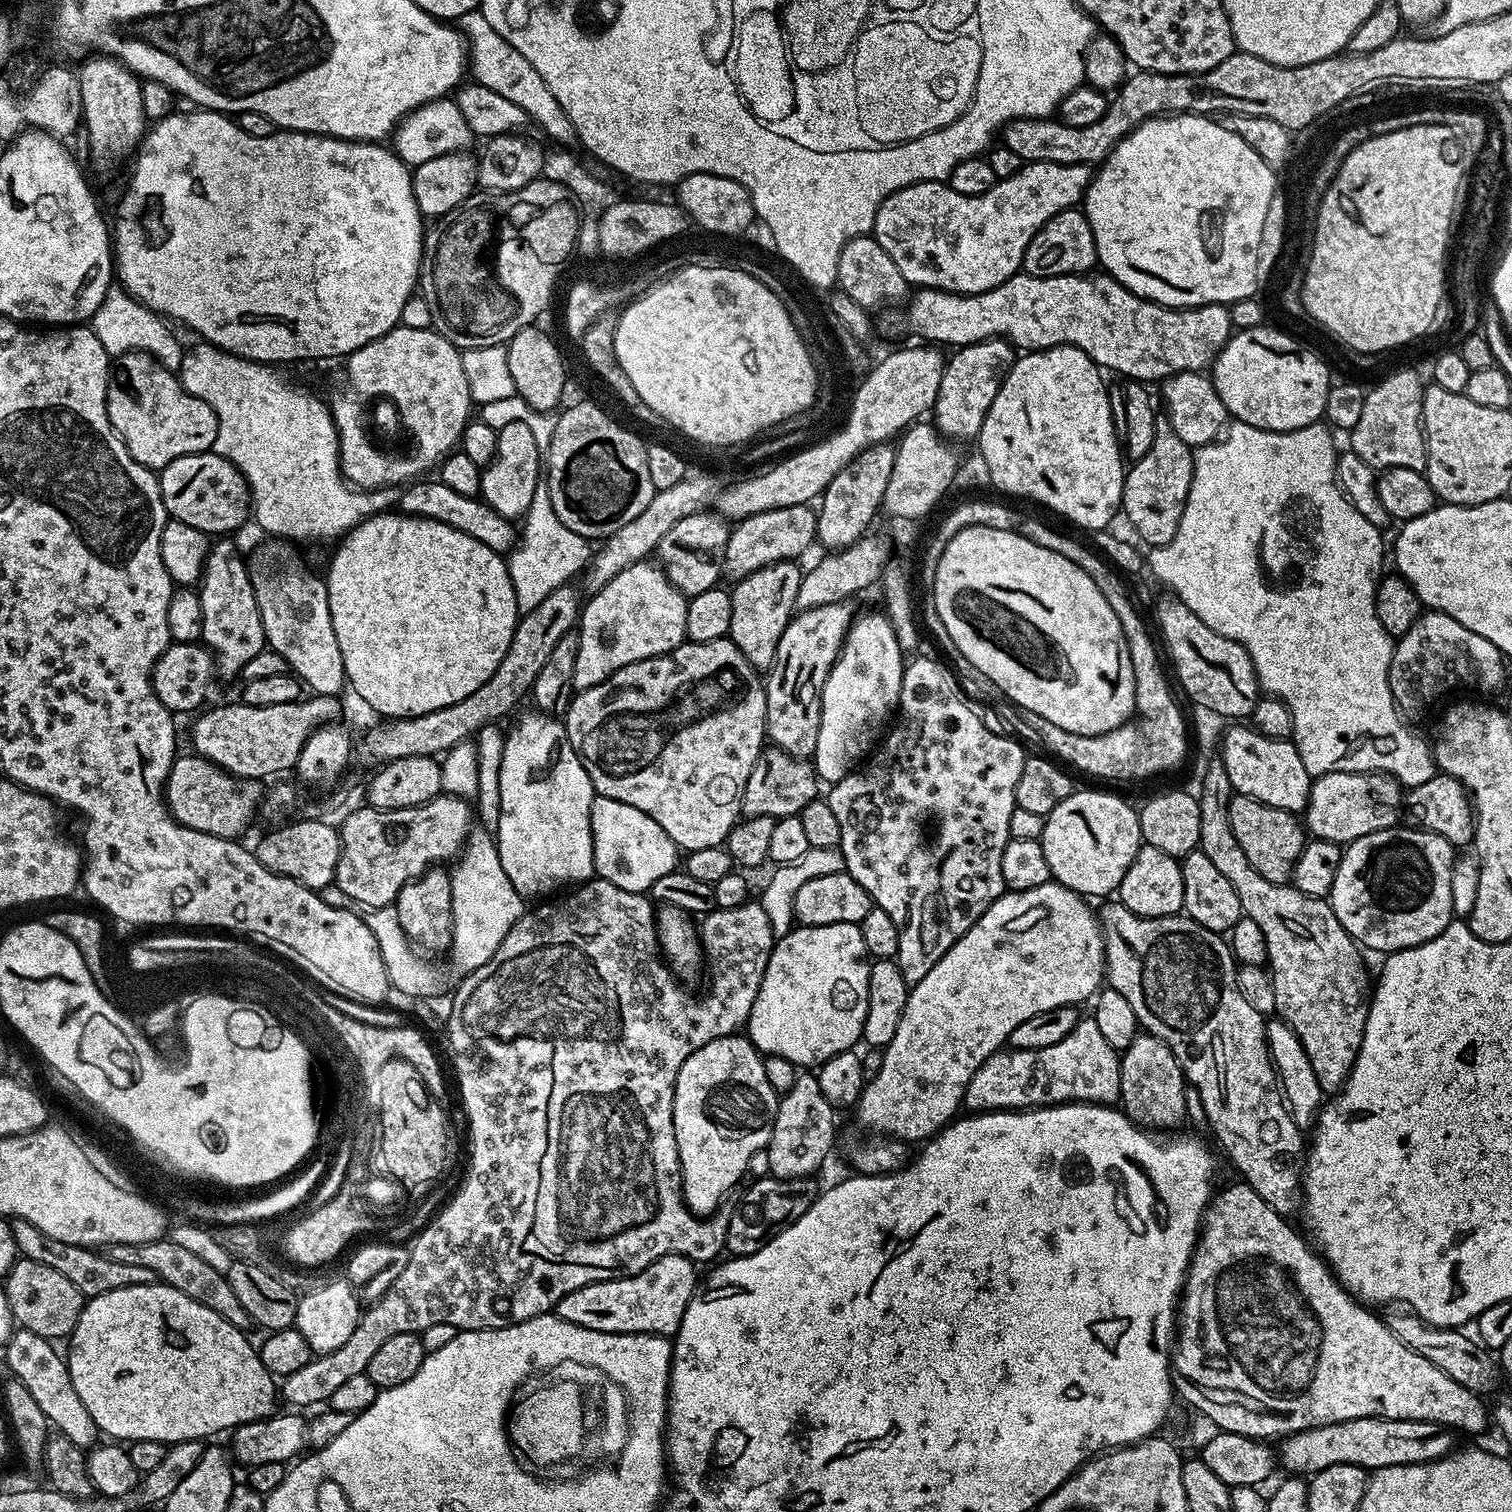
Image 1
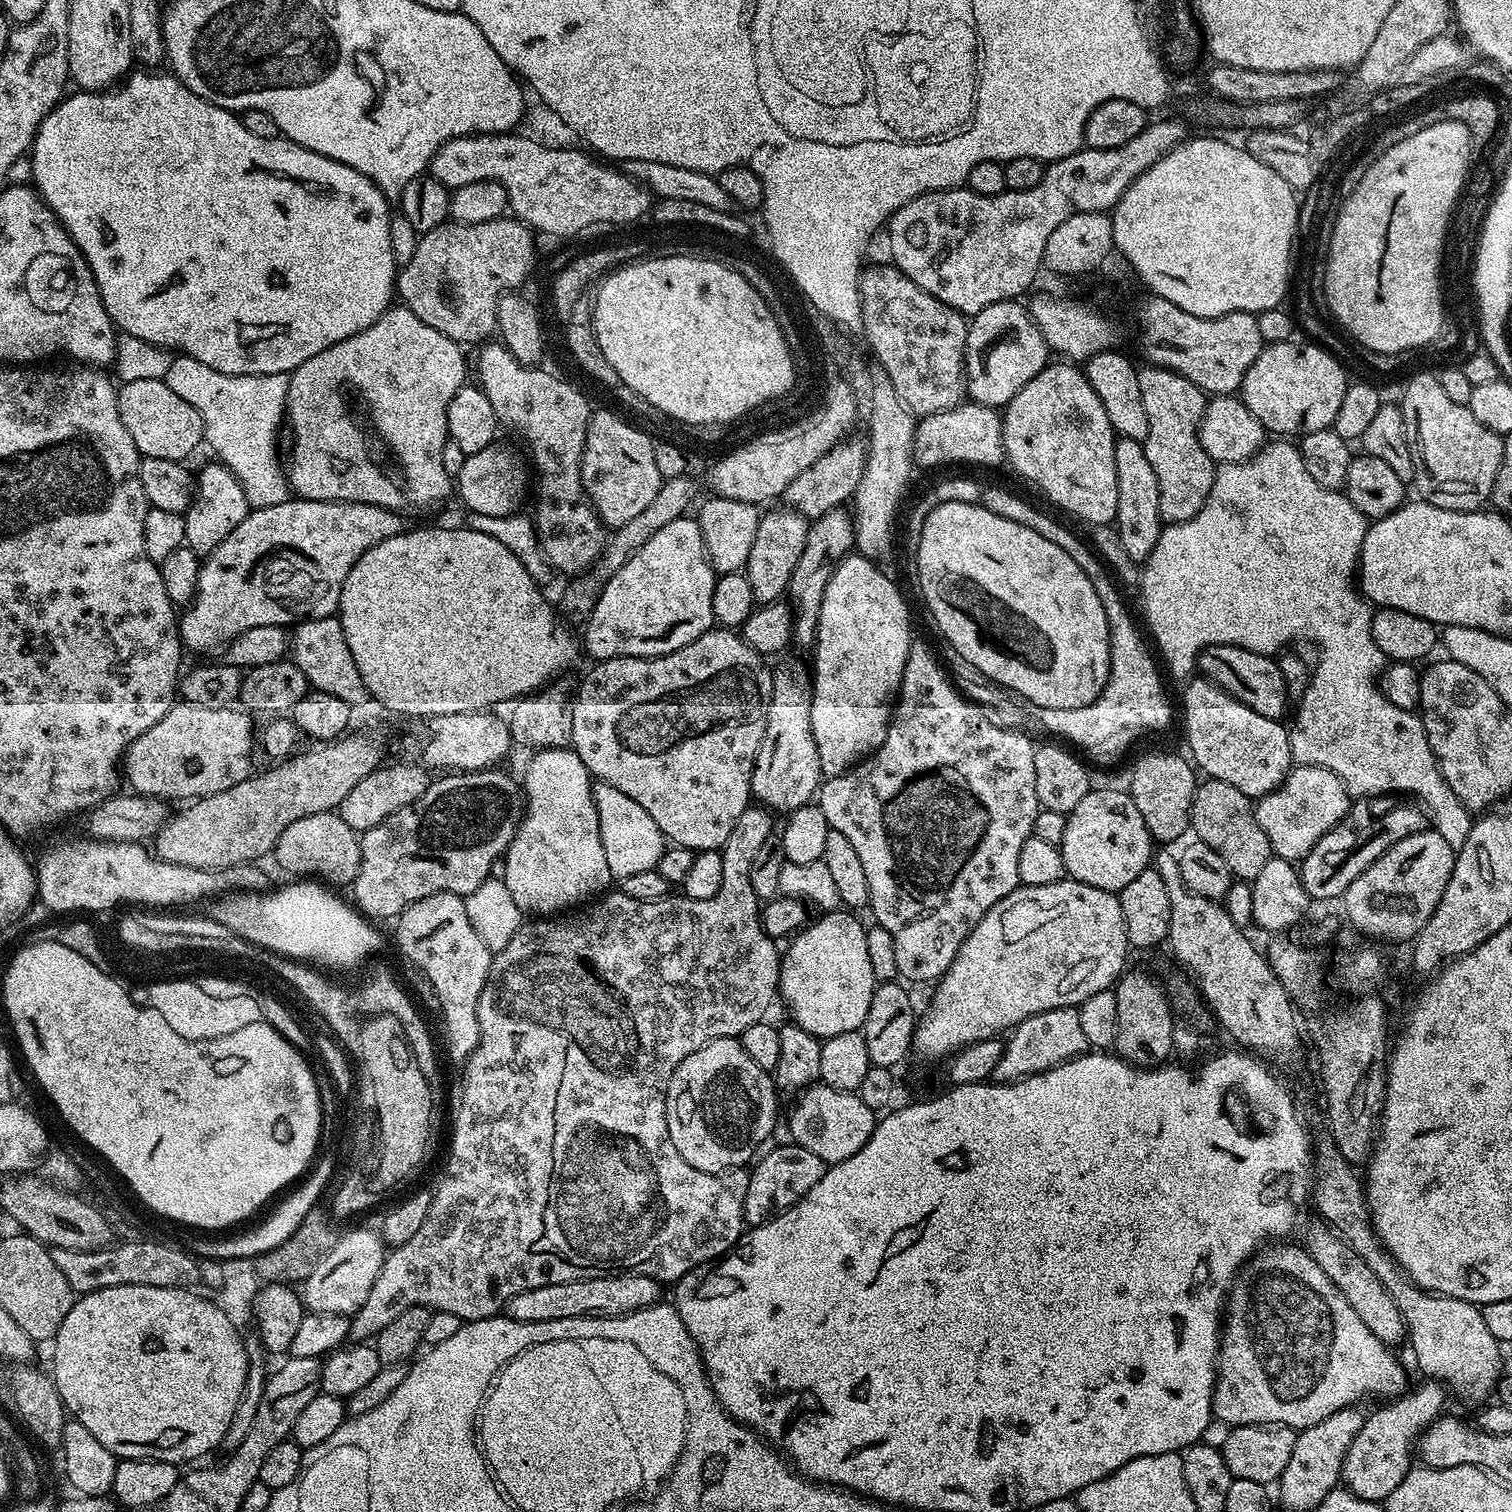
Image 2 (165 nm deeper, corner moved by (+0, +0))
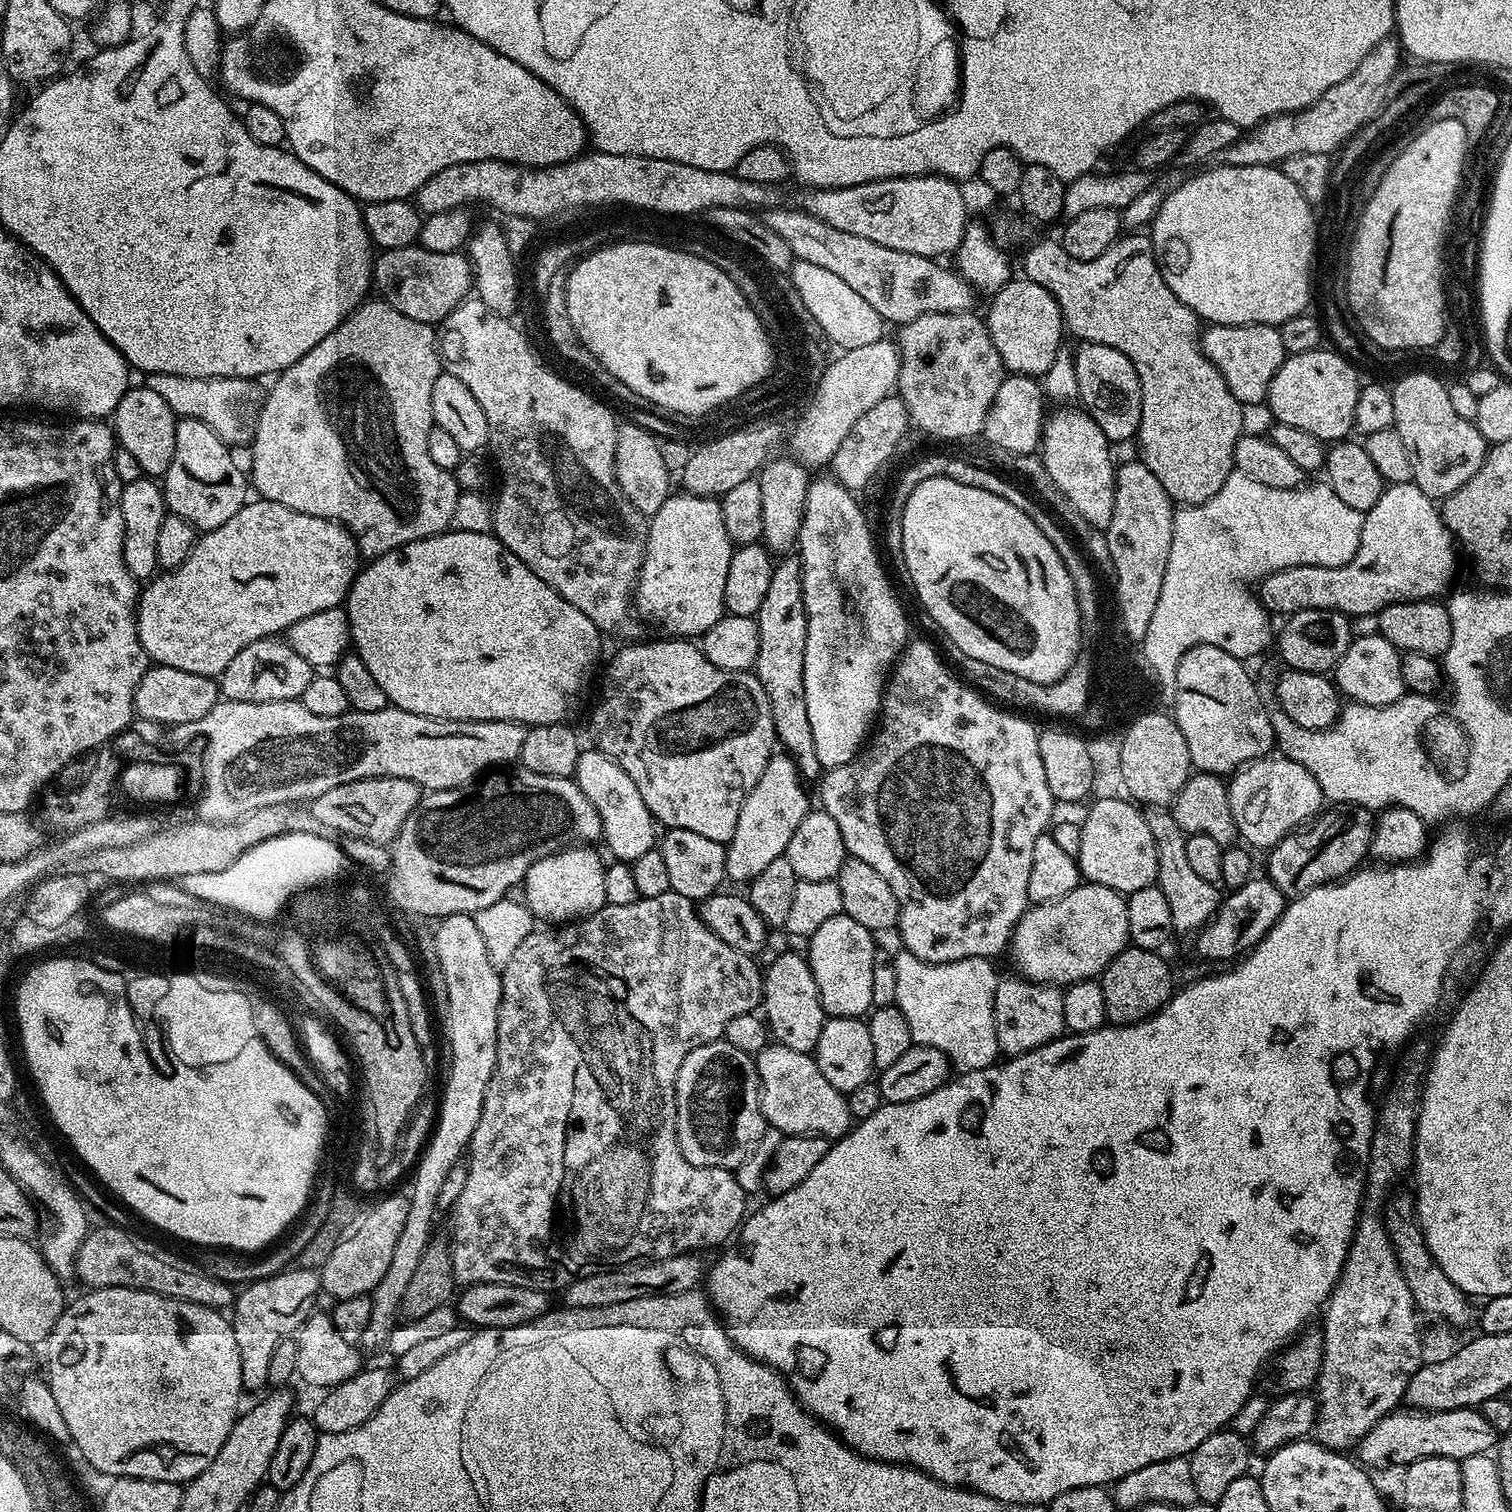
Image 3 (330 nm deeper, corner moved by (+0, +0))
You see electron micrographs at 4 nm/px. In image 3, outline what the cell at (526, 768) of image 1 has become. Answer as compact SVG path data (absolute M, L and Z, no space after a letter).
M573 846L563 852L555 852L553 856L542 858L530 866L522 881L524 888L523 903L528 905L537 921L553 920L553 925L560 926L565 922L579 922L585 916L592 916L606 903L606 882L604 881L605 861L600 861L597 849L592 846Z

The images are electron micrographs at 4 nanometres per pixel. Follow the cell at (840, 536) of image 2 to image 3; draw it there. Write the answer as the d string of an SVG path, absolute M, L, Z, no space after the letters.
M788 554L784 560L775 565L770 578L770 586L766 589L766 598L762 606L756 611L756 625L758 626L758 654L754 675L762 682L768 695L772 717L776 723L776 738L782 745L783 751L792 757L796 769L805 781L815 781L821 775L822 769L818 762L818 754L814 752L814 733L810 730L810 714L806 714L806 686L804 685L804 655L806 654L806 606L804 605L804 566L795 555Z

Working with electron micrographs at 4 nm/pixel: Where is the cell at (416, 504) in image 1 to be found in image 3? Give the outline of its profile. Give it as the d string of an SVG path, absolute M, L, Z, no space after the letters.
M256 498L245 503L244 508L238 510L238 514L234 514L234 518L230 518L230 522L218 526L218 530L203 533L190 550L190 558L186 558L186 562L182 562L182 566L161 571L159 575L143 585L136 606L136 633L153 665L174 666L178 670L187 670L189 674L219 678L226 670L226 666L230 666L234 654L238 654L238 650L250 646L250 642L275 637L290 626L294 626L294 622L298 622L302 618L310 618L310 614L341 607L347 601L348 590L356 581L356 573L360 571L361 567L360 548L344 525L336 520L314 518L314 514L298 514L298 510L290 510L290 506L282 506L282 502L270 502Z

